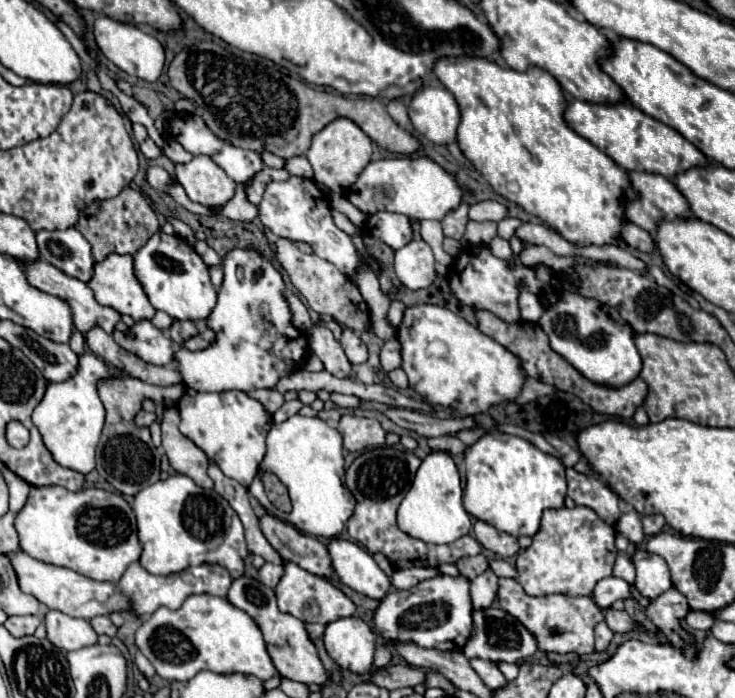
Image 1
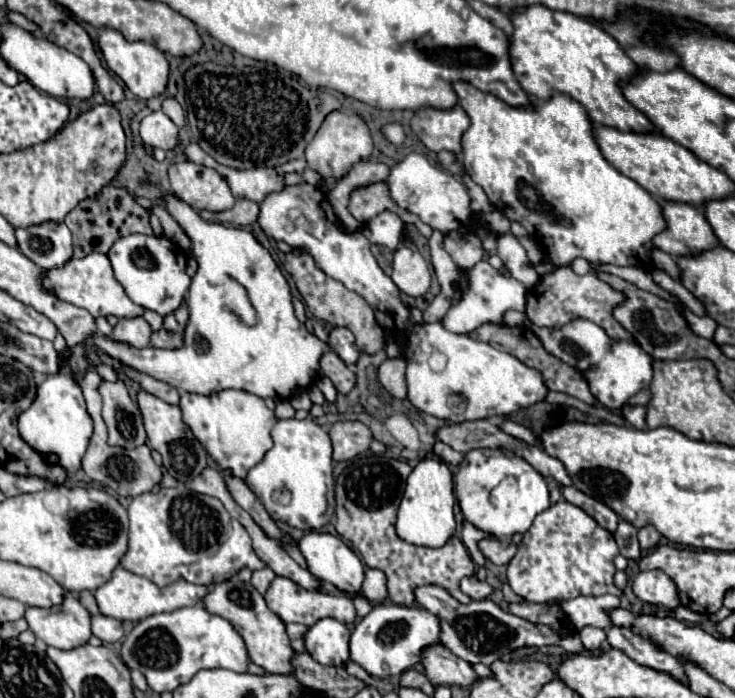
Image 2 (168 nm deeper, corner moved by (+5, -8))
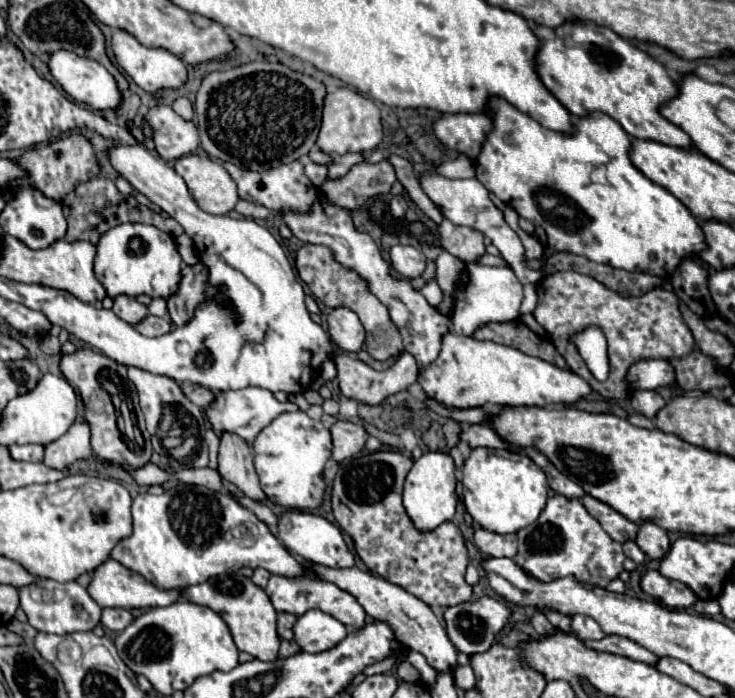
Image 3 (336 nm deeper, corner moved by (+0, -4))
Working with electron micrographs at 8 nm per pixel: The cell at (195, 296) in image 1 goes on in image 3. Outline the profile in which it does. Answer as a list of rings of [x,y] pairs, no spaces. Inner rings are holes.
[[[121,224],[101,236],[97,244],[95,276],[105,286],[111,298],[119,294],[145,294],[149,298],[167,300],[167,296],[171,296],[171,292],[179,288],[181,262],[181,254],[171,234],[147,224]]]

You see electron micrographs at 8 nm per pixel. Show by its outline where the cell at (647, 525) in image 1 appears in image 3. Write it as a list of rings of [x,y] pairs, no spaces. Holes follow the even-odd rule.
[[[641,522],[637,532],[637,544],[649,558],[663,558],[669,552],[669,538],[655,522]]]

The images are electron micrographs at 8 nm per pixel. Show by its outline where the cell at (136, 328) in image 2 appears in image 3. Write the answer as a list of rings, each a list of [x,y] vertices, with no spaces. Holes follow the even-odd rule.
[[[125,294],[115,296],[113,302],[115,302],[115,304],[113,304],[113,312],[115,312],[123,322],[127,322],[127,324],[131,324],[131,326],[139,324],[143,318],[149,316],[147,306],[135,302],[133,298],[129,298],[129,296],[125,296]]]

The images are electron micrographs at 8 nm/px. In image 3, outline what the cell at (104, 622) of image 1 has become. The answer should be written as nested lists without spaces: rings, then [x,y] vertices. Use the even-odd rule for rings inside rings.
[[[105,608],[103,616],[101,616],[101,624],[111,632],[121,632],[131,622],[133,622],[131,612],[123,610],[123,608]]]

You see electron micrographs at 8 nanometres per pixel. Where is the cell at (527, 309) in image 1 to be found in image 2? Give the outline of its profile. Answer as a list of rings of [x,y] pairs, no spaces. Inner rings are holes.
[[[486,260],[472,266],[466,272],[466,276],[468,276],[468,288],[460,292],[458,300],[450,306],[450,310],[446,312],[446,316],[442,320],[446,330],[450,330],[454,334],[470,334],[472,330],[476,330],[478,326],[482,326],[486,322],[500,324],[508,310],[524,312],[526,288],[522,288],[522,284],[518,284],[518,280],[494,270]]]

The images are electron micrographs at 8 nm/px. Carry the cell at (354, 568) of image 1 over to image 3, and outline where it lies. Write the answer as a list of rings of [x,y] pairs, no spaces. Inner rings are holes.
[[[289,510],[279,518],[277,530],[279,530],[279,538],[281,538],[283,546],[309,562],[323,564],[329,568],[353,568],[355,566],[355,556],[347,548],[341,530],[321,516],[315,516],[311,512]]]

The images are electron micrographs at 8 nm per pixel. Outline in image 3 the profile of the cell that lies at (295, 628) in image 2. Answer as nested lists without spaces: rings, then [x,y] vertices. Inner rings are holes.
[[[287,612],[279,614],[279,618],[277,618],[277,634],[283,640],[293,640],[291,628],[295,626],[295,620],[297,620],[297,616],[293,616],[293,614],[287,614]]]

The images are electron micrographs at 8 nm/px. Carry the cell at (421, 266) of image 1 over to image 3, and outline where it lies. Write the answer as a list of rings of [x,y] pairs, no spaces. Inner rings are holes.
[[[393,246],[391,248],[391,266],[403,276],[403,278],[419,278],[425,272],[427,258],[421,250],[413,246]]]

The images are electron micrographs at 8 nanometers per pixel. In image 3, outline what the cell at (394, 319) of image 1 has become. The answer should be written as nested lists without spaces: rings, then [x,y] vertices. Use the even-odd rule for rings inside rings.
[[[431,280],[431,282],[427,284],[427,302],[429,302],[431,306],[437,306],[437,304],[441,302],[441,298],[443,298],[443,294],[441,294],[437,282]]]

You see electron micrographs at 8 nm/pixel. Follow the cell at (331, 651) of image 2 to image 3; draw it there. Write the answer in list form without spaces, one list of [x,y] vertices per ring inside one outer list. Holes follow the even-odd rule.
[[[307,610],[303,616],[299,616],[293,632],[295,642],[301,646],[303,652],[309,654],[331,650],[347,636],[345,624],[321,610]]]

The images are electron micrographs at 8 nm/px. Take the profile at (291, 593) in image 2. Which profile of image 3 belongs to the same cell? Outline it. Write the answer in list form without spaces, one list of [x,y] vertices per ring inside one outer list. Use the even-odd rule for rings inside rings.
[[[271,576],[265,592],[269,594],[277,612],[289,612],[289,614],[295,614],[295,616],[303,616],[303,612],[307,612],[311,608],[317,608],[317,610],[323,610],[325,614],[335,616],[339,622],[343,622],[347,626],[349,632],[355,632],[365,624],[367,614],[351,594],[339,590],[331,582],[323,582],[323,580],[313,578],[313,576],[293,576],[293,578]]]

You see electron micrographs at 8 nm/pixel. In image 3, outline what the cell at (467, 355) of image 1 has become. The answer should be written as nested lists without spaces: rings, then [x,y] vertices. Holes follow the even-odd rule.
[[[443,334],[441,352],[435,362],[419,370],[419,384],[427,398],[437,400],[447,408],[477,408],[485,404],[495,406],[547,406],[567,404],[589,394],[589,384],[573,372],[565,372],[541,358],[527,356],[511,346],[489,340],[475,340],[473,336]]]

